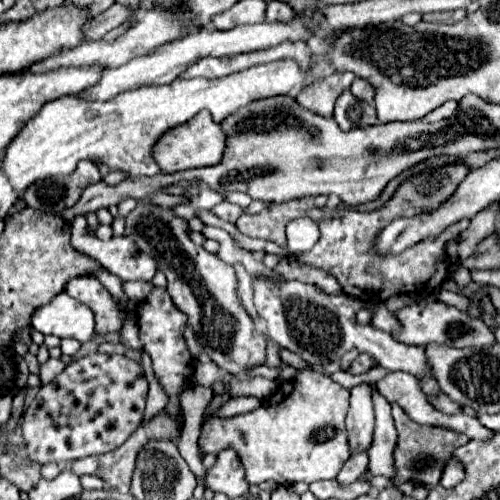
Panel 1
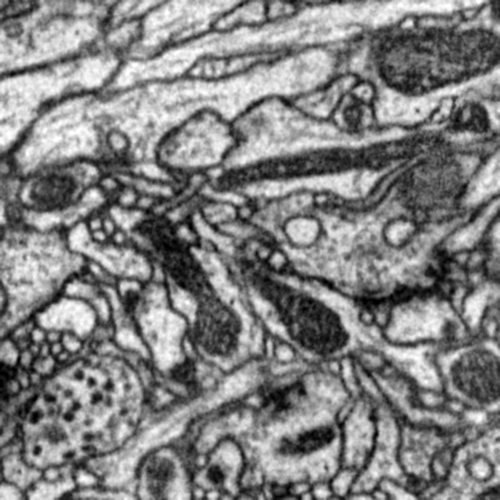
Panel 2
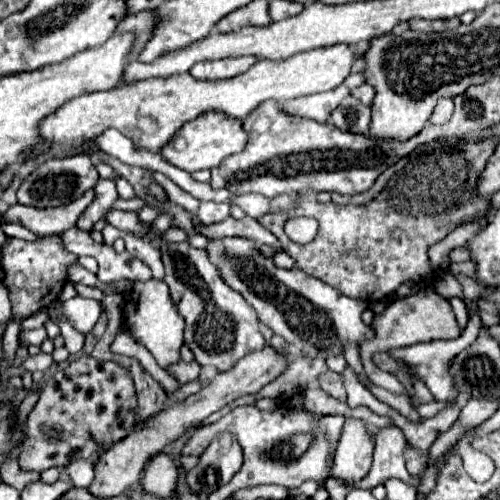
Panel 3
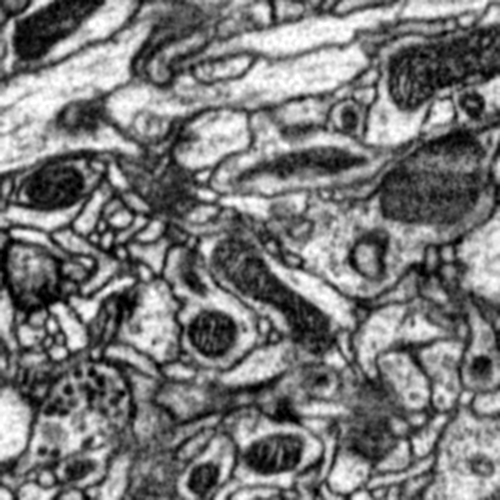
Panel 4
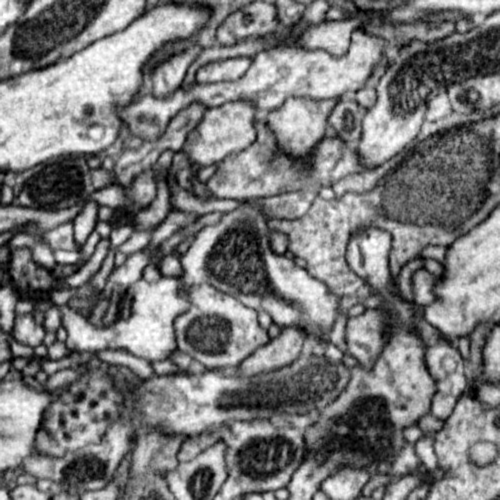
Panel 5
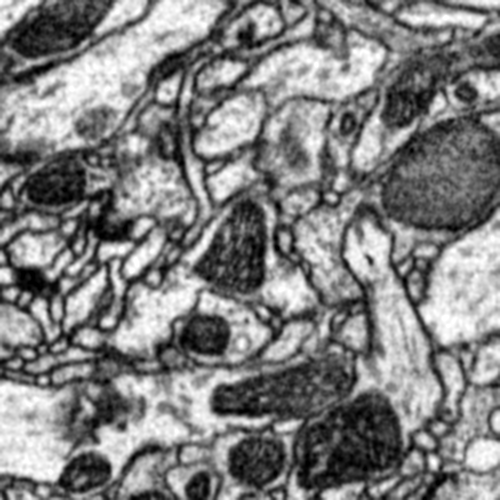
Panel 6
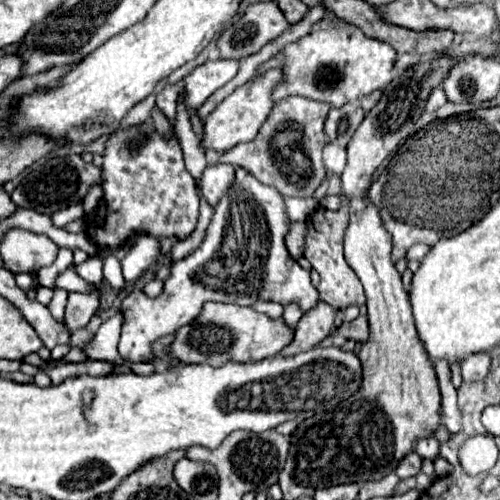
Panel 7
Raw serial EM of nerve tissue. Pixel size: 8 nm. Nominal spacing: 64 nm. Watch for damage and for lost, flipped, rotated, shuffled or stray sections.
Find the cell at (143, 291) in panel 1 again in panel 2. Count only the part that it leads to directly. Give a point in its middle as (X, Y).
(128, 289)

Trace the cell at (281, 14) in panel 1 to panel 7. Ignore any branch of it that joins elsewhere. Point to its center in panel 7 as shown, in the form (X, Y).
(296, 10)

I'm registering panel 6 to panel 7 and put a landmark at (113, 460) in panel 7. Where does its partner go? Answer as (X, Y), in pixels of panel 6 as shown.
(111, 462)

